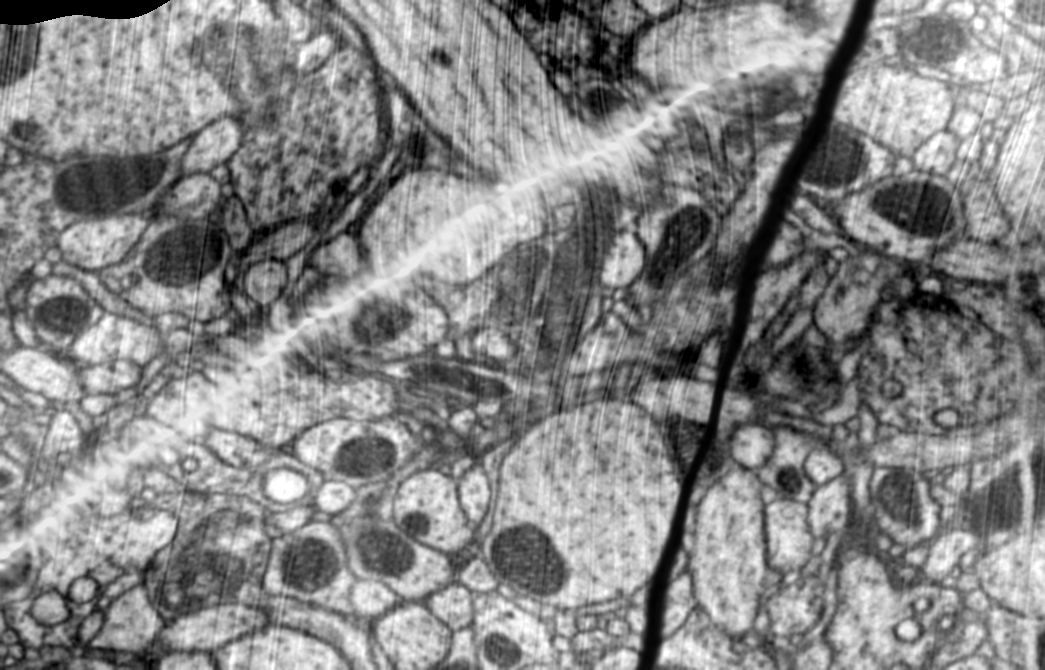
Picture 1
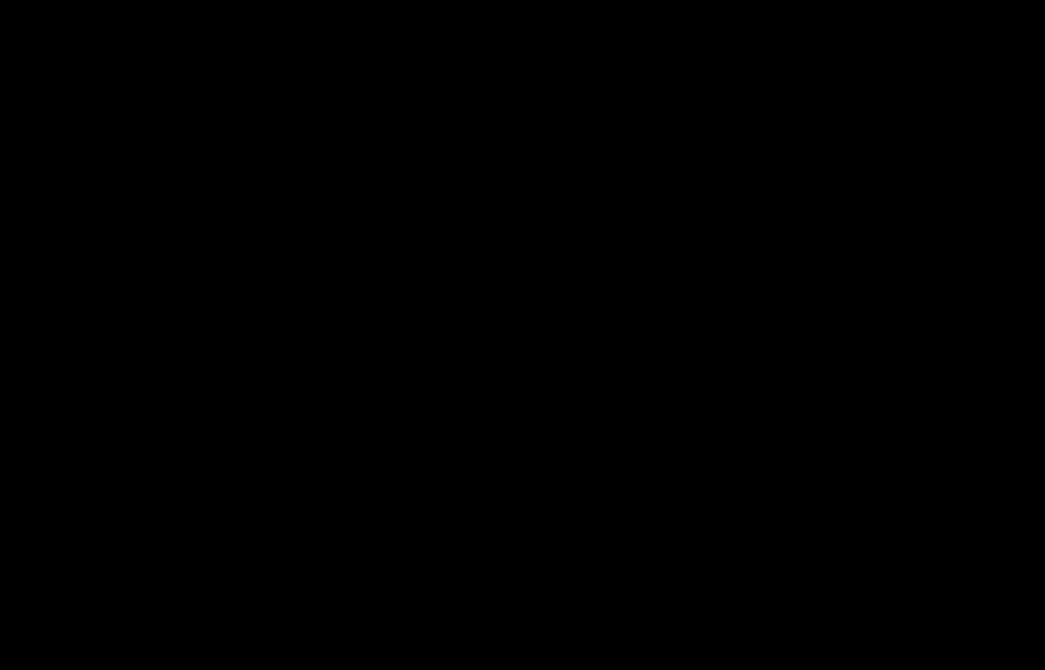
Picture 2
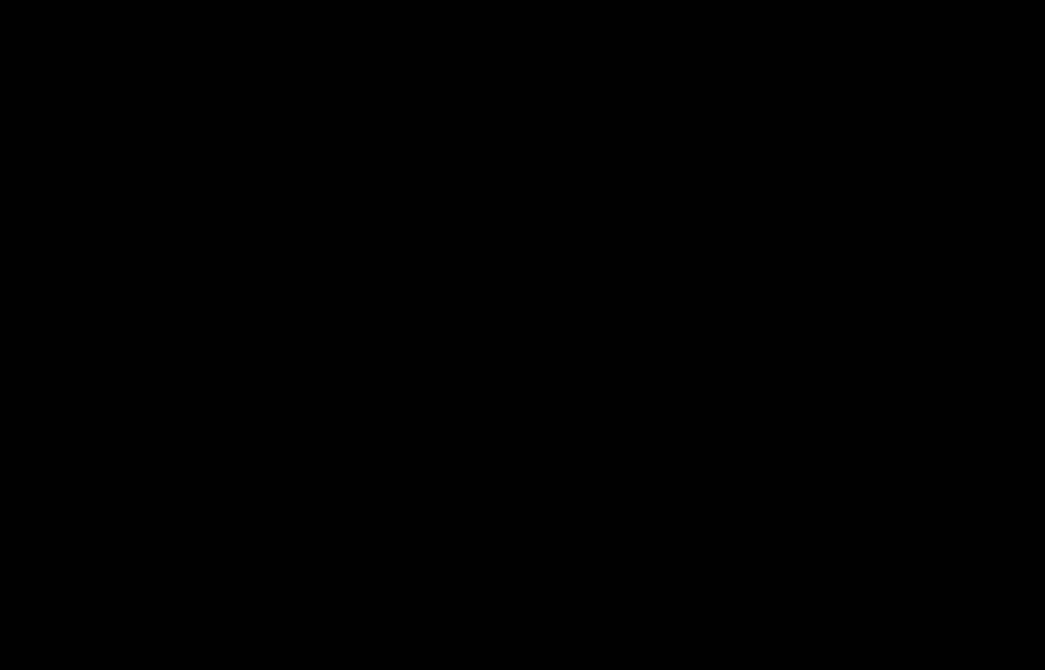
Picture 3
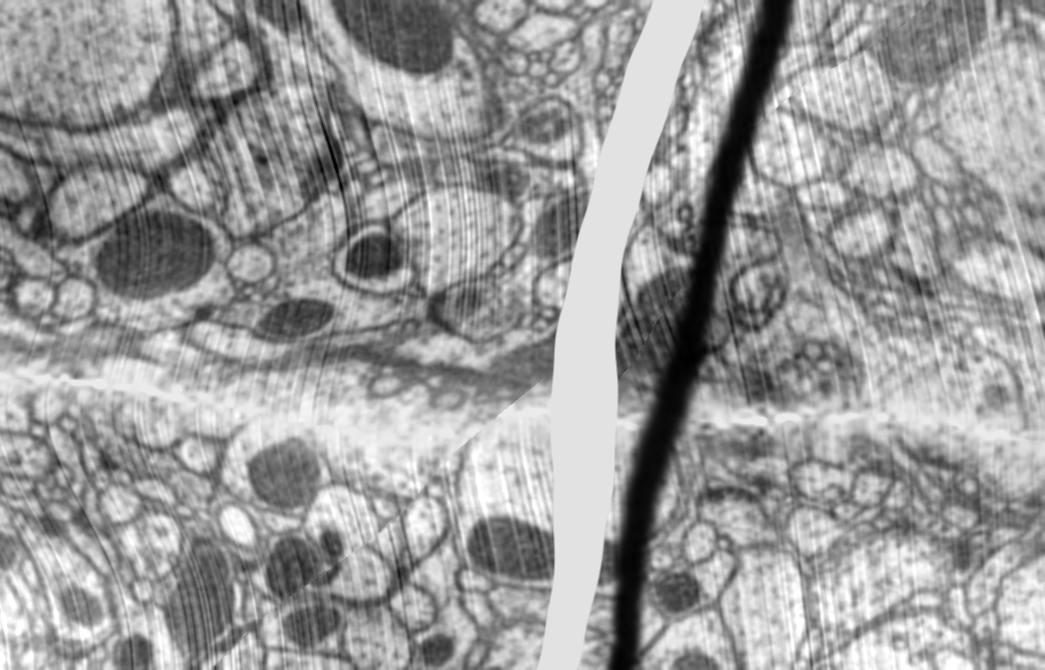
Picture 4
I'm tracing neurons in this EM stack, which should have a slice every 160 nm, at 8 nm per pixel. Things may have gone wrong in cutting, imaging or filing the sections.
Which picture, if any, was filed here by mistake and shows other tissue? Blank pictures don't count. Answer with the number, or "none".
none

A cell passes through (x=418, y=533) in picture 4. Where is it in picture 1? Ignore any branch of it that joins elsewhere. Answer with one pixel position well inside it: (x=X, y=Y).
(x=474, y=487)

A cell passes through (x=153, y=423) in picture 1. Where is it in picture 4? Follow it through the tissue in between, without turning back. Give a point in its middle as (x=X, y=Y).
(x=148, y=421)

